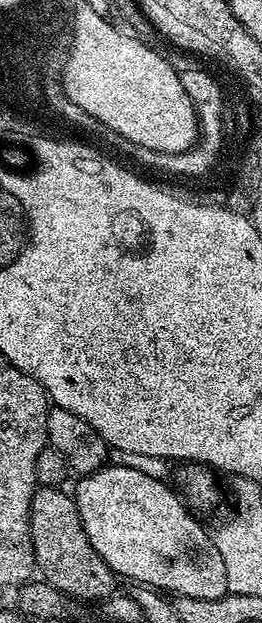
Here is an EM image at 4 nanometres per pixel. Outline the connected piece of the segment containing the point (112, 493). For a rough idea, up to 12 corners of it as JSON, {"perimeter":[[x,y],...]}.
{"perimeter":[[110,464],[73,497],[120,579],[228,595],[214,537],[166,481]]}

